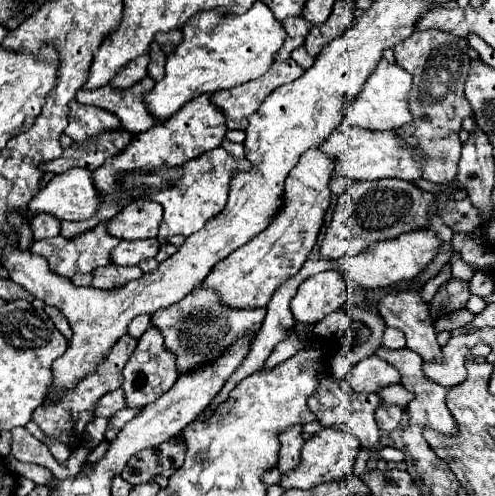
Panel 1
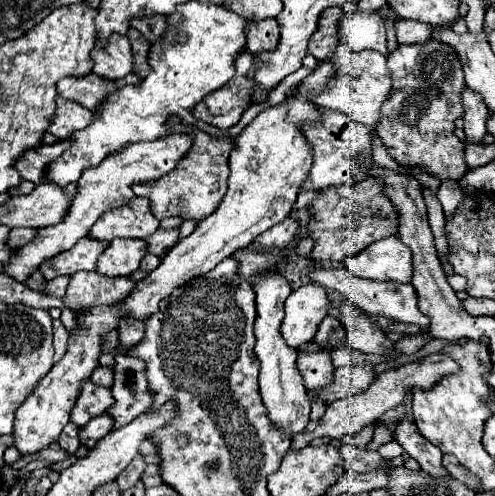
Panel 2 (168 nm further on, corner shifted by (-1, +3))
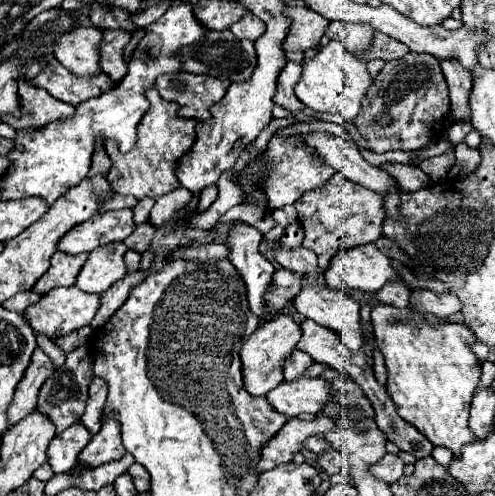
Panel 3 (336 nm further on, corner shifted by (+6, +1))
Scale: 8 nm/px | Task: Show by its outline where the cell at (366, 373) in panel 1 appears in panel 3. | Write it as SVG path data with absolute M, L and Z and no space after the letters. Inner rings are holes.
M302 378L294 382L282 382L266 394L268 402L288 418L302 412L316 414L332 398L332 380L324 378Z

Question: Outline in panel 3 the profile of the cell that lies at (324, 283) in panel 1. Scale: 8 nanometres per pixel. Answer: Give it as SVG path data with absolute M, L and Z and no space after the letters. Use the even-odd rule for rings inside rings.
M280 312L280 316L276 316L274 320L264 322L264 326L260 326L242 346L240 356L242 356L242 364L244 364L244 384L246 390L254 396L266 396L272 388L276 388L284 378L282 378L282 368L284 368L284 360L296 350L296 344L300 342L300 324L286 312Z

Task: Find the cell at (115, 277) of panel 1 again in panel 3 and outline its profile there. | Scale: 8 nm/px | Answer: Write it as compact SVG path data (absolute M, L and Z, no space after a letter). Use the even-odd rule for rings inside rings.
M72 286L72 288L52 288L52 292L44 294L36 304L26 308L24 314L36 332L42 332L48 338L54 338L54 336L70 334L70 332L90 324L94 314L98 312L98 308L100 308L100 294L80 292L80 288Z

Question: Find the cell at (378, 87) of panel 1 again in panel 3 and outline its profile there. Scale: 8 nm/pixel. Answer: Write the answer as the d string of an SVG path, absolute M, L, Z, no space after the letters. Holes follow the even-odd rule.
M330 40L312 60L304 62L302 68L302 76L294 90L304 106L318 114L340 114L344 122L352 122L358 116L362 98L372 86L372 76L364 60L350 54L340 40Z

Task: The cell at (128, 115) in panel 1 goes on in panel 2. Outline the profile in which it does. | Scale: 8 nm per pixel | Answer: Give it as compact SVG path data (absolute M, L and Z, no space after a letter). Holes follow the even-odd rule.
M85 74L81 78L63 78L57 82L57 94L65 100L73 100L89 110L95 110L99 102L107 98L107 94L119 90L127 82L139 82L141 78L135 74L127 74L123 80L105 80L95 74Z

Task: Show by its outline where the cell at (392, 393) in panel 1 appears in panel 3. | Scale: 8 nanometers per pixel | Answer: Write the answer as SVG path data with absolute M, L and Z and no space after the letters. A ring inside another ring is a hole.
M318 414L310 422L304 422L300 418L288 418L288 422L276 434L276 438L272 438L270 442L264 444L258 470L264 472L264 470L270 470L278 464L290 462L292 456L302 450L306 438L322 436L324 432L332 432L332 428L336 428L336 422L324 414Z

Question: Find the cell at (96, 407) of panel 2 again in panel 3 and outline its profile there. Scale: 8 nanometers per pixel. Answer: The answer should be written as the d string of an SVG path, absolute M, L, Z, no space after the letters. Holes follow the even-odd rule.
M80 346L78 350L72 350L66 356L64 366L60 366L40 388L40 396L38 396L38 408L50 416L50 420L56 424L56 432L64 432L64 428L80 422L84 410L86 410L86 402L88 402L88 388L90 382L94 378L92 372L92 354L88 350L88 346Z

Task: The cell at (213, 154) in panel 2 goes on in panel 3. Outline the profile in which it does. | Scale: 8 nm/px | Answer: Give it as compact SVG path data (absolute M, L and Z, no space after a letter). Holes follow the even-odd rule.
M156 88L146 92L150 100L150 110L146 112L144 120L140 120L138 126L138 144L128 152L122 154L118 150L118 144L108 140L104 144L104 150L108 152L112 160L112 168L108 172L108 180L114 188L114 192L120 192L122 196L136 196L136 200L152 196L154 200L166 192L172 192L180 188L180 180L176 176L176 168L180 160L192 150L192 142L196 140L196 119L185 119L176 116L179 106L167 102L158 94ZM169 115L169 116L168 116Z

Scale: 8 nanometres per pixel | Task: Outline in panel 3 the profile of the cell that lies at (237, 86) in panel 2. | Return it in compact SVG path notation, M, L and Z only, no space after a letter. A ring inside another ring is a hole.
M184 72L178 76L182 86L172 86L172 76L158 76L156 88L160 96L168 102L176 102L184 118L208 120L210 106L220 102L228 90L228 80L220 80L204 74Z

